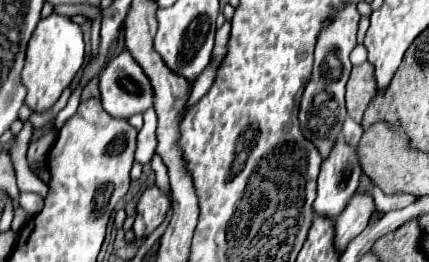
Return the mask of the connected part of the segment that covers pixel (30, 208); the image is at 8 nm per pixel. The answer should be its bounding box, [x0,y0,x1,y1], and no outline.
[19,193,43,215]

